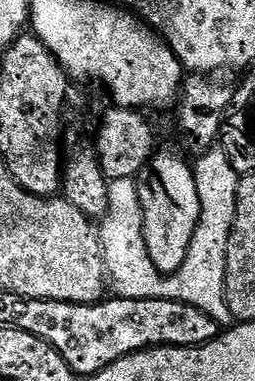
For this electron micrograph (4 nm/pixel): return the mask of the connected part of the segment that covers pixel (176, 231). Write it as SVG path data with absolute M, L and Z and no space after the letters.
M156 152L147 163L146 169L137 178L143 211L143 234L149 259L161 275L178 274L187 261L193 235L201 215L201 199L197 195L197 183L192 162L179 153Z

